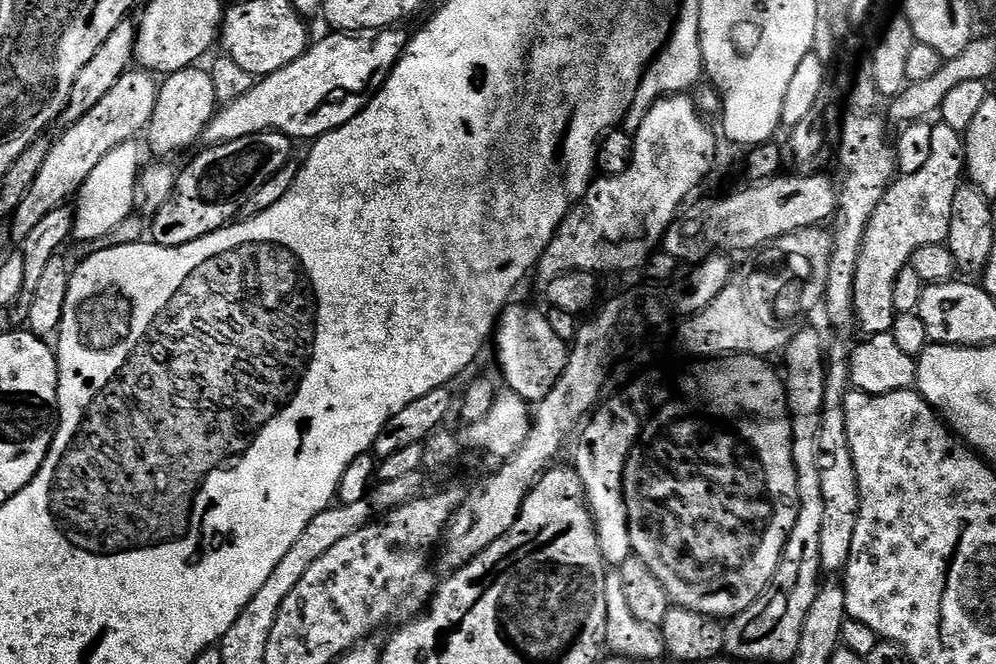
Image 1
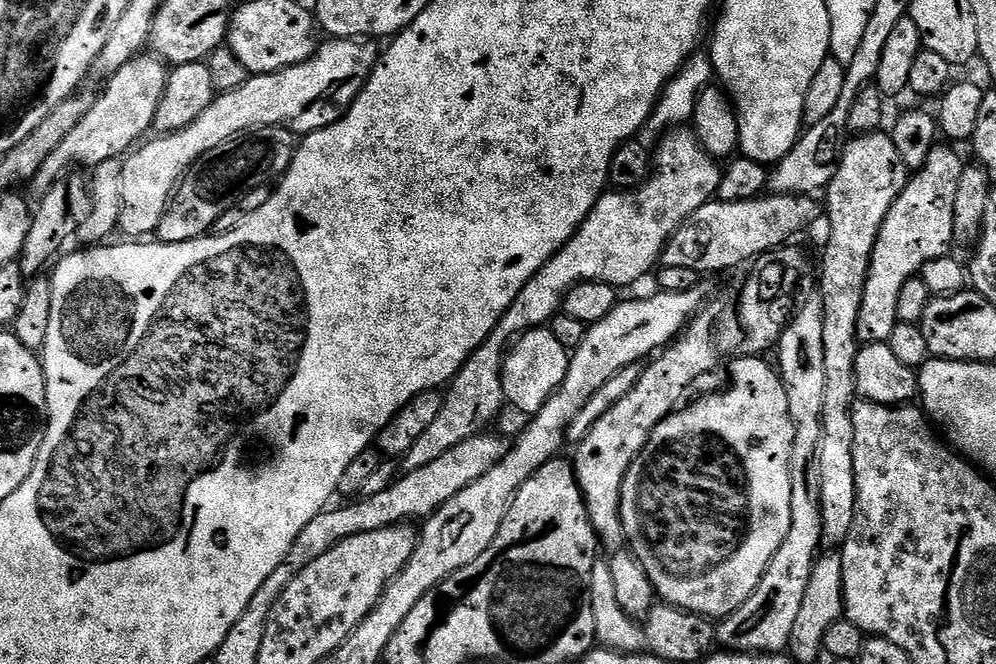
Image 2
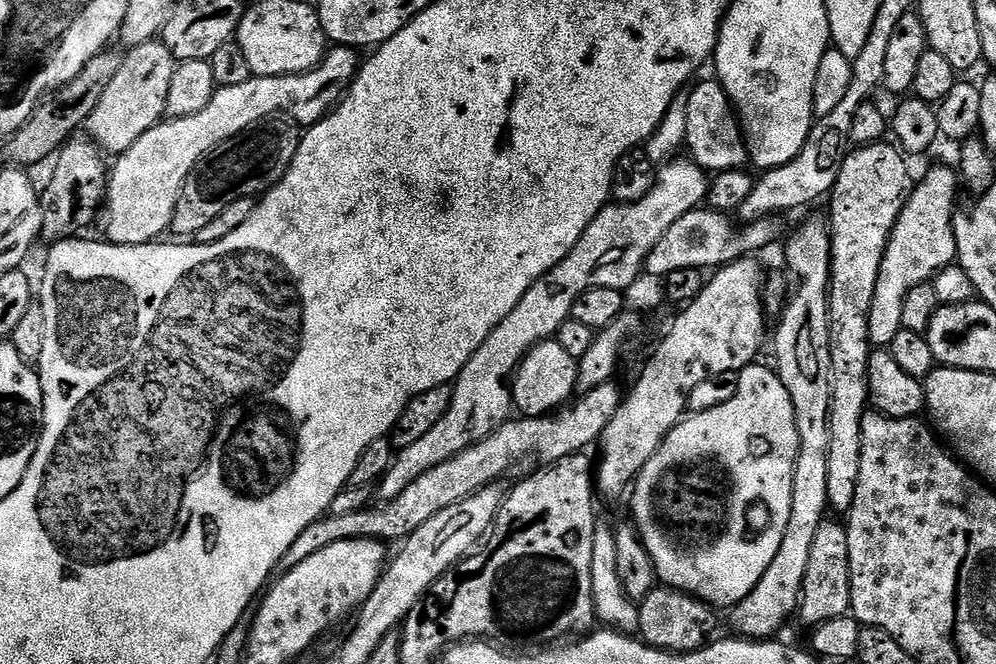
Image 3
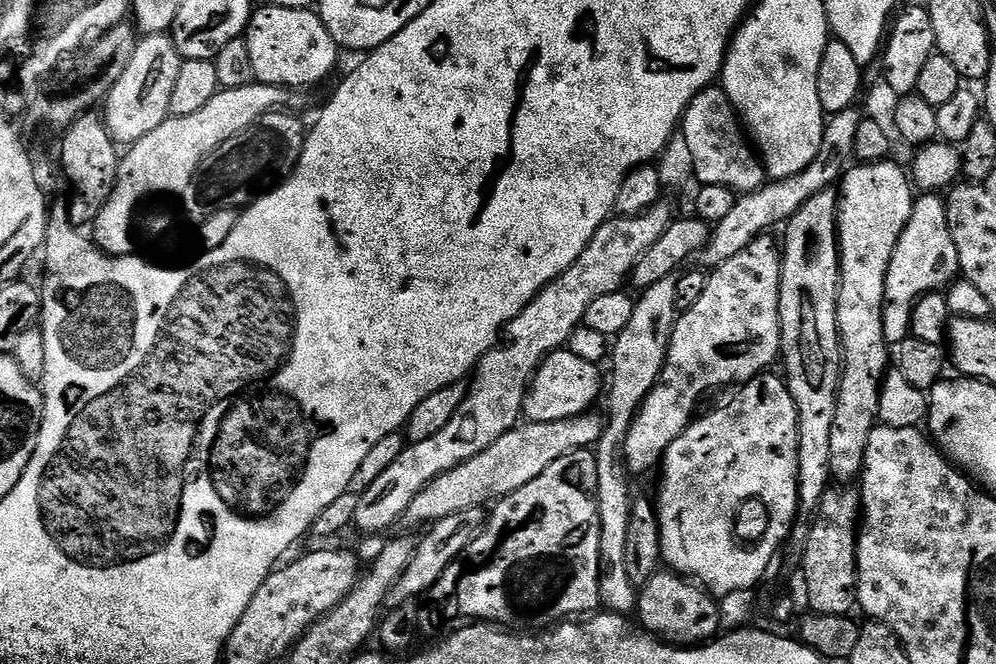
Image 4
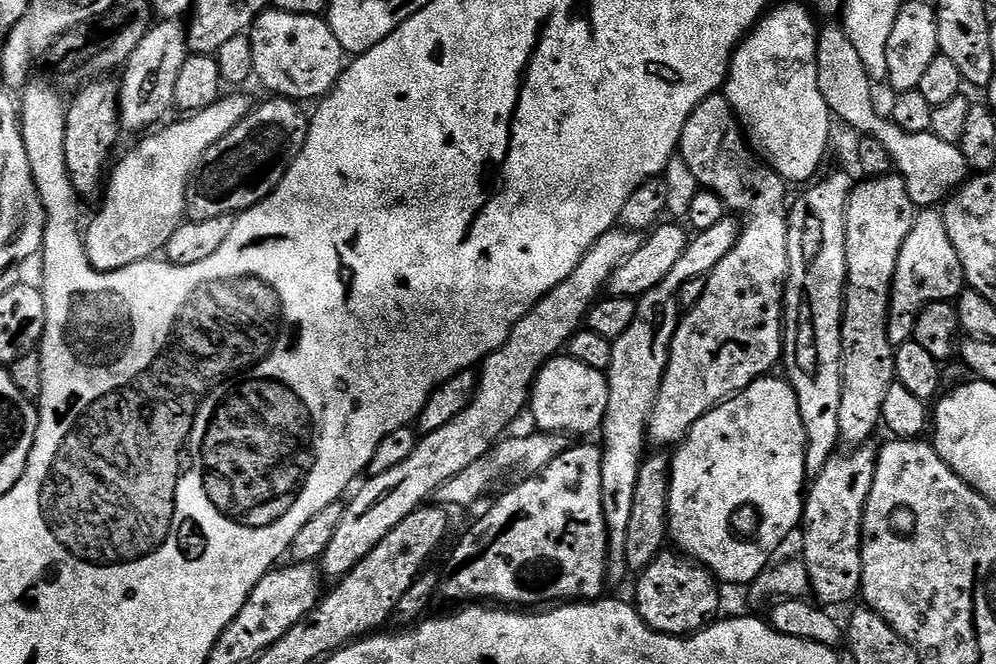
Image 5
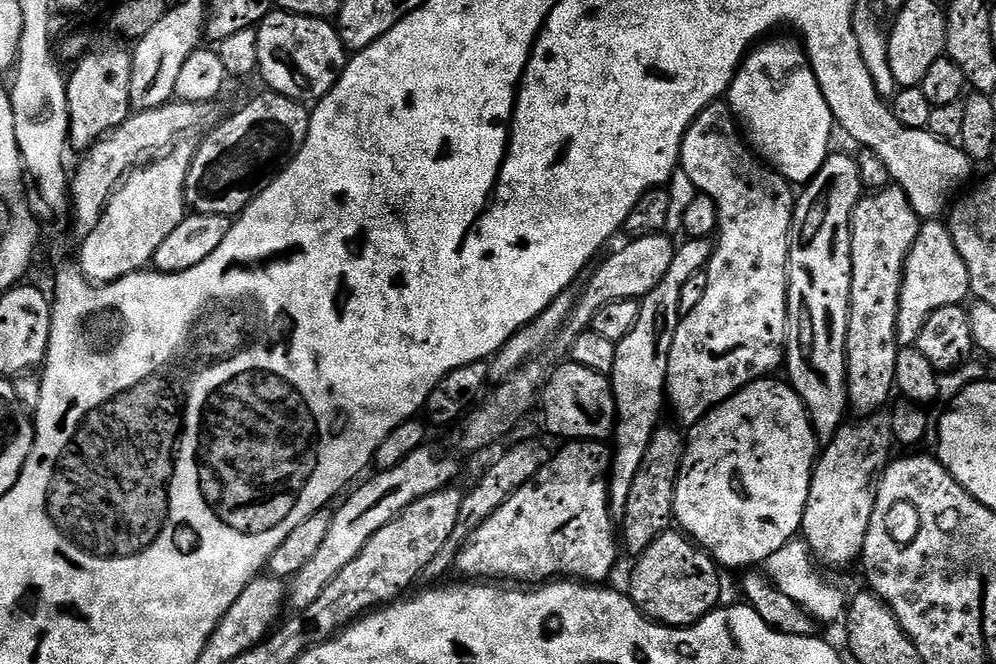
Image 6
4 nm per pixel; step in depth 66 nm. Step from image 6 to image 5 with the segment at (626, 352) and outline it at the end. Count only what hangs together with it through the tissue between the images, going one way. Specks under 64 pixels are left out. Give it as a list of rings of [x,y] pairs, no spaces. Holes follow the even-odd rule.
[[[728,214],[710,229],[697,231],[689,239],[686,250],[682,250],[682,258],[678,258],[678,262],[674,262],[674,266],[666,273],[666,278],[662,278],[662,282],[658,282],[658,286],[654,286],[654,290],[650,290],[646,295],[636,300],[634,322],[630,322],[626,334],[622,334],[612,341],[610,366],[606,373],[608,401],[606,402],[606,418],[602,429],[602,437],[604,436],[604,444],[602,443],[602,514],[604,515],[604,525],[608,531],[606,580],[609,585],[622,583],[624,575],[629,575],[630,572],[626,562],[626,530],[630,527],[630,513],[634,506],[634,490],[638,483],[638,470],[646,455],[644,444],[646,445],[648,440],[648,419],[654,410],[654,402],[660,393],[662,378],[666,374],[666,366],[674,342],[674,334],[682,319],[680,291],[686,282],[690,282],[690,278],[698,278],[699,276],[707,278],[714,270],[714,266],[718,266],[718,262],[722,262],[722,258],[726,258],[728,251],[736,245],[737,235],[737,221]]]

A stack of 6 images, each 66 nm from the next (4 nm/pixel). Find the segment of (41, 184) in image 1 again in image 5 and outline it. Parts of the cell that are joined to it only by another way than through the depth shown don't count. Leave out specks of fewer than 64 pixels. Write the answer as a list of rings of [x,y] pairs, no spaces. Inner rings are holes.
[[[160,20],[149,28],[146,38],[142,38],[142,42],[122,69],[124,80],[119,81],[121,129],[128,131],[129,128],[132,132],[139,128],[151,129],[161,123],[159,120],[168,111],[173,111],[176,103],[174,85],[178,82],[178,70],[182,70],[189,55],[186,28],[180,20]]]

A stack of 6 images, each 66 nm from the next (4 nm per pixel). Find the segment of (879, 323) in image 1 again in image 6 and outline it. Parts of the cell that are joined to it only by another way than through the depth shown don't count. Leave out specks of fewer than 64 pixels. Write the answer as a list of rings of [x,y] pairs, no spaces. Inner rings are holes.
[[[936,218],[921,223],[918,238],[904,263],[904,277],[898,298],[897,345],[900,348],[913,347],[930,314],[942,310],[944,306],[964,304],[971,291],[970,270],[966,270],[966,262],[962,262],[962,254],[958,254],[958,246],[954,246],[947,223]]]

